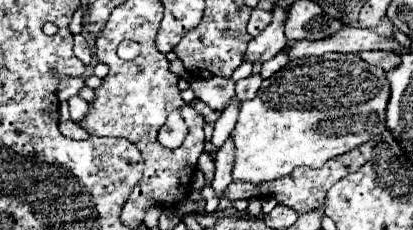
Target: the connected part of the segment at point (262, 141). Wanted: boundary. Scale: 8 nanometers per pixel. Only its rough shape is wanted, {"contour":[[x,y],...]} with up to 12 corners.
{"contour":[[289,60],[241,104],[233,180],[321,168],[385,132],[385,70]]}

